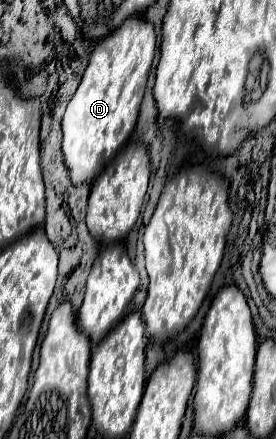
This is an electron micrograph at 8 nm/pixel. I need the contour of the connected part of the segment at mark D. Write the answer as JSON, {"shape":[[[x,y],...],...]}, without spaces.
{"shape":[[[142,17],[126,19],[110,37],[94,47],[80,87],[62,119],[62,153],[74,185],[92,183],[134,131],[154,51],[154,25]]]}

